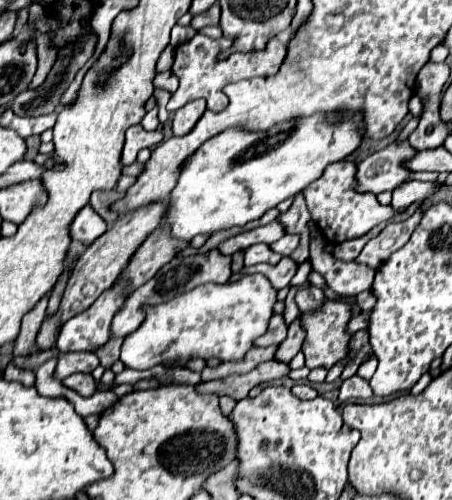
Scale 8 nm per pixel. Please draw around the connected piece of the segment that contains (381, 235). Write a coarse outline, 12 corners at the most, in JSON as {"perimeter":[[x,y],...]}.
{"perimeter":[[422,210],[408,220],[388,222],[368,240],[356,262],[378,268],[408,242]]}

